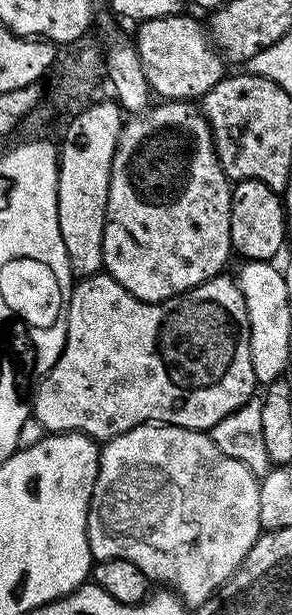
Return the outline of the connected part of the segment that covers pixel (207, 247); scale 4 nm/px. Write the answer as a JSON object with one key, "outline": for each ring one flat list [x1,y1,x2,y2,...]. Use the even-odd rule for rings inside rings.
{"outline":[[163,100,158,104,123,123,113,152,103,233,103,270,142,302,178,298,194,286,222,275,227,257,233,254,229,232,232,183,215,149,211,124,194,101]]}

